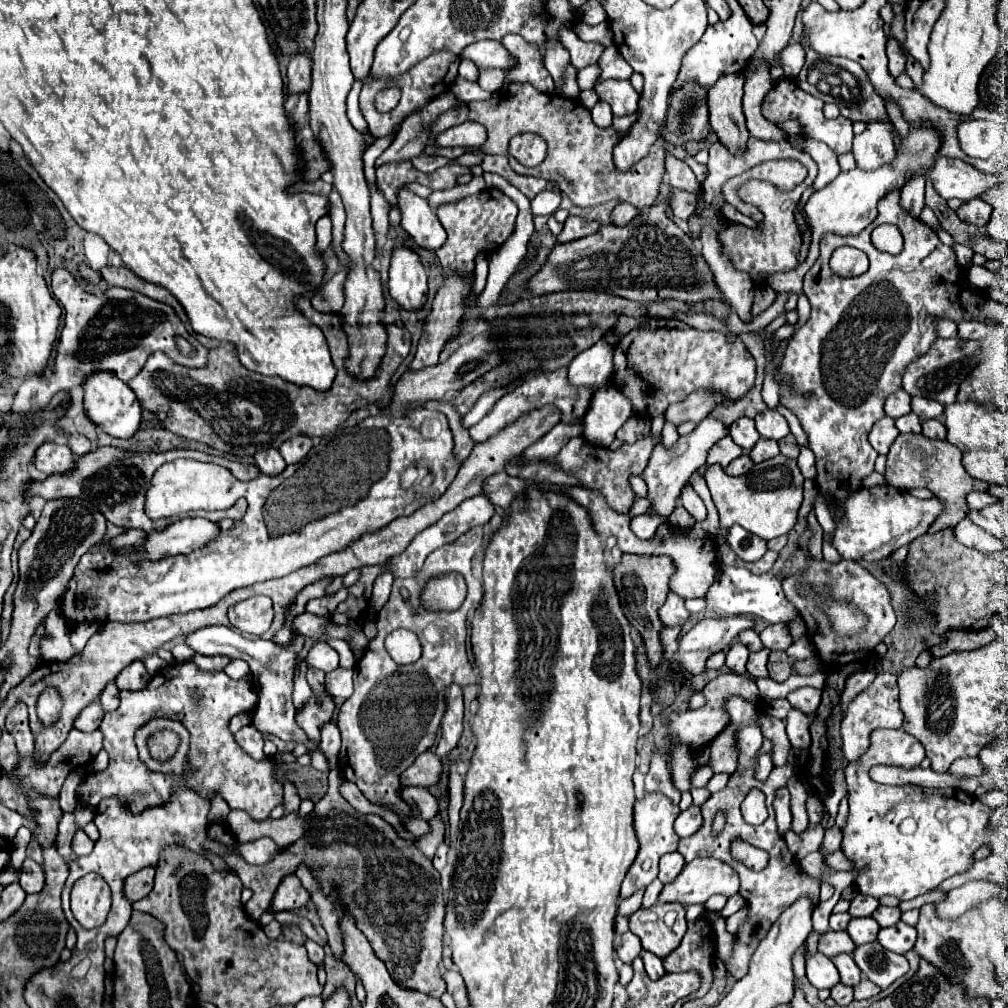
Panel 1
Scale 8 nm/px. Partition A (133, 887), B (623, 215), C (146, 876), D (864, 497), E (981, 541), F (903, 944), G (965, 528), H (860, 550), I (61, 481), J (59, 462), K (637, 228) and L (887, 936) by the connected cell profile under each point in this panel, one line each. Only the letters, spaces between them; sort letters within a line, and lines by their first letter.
A C
B
D H
E G
F L
I
J
K

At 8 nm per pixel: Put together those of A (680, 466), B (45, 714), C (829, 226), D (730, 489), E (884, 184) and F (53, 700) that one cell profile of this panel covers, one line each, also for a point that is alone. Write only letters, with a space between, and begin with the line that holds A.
A
B F
C E
D

